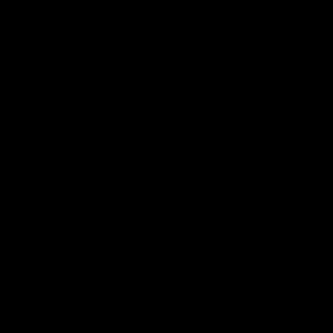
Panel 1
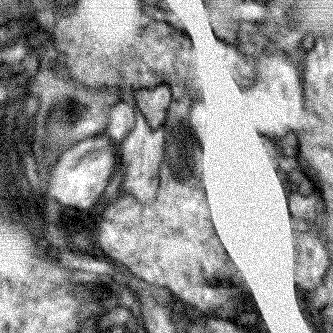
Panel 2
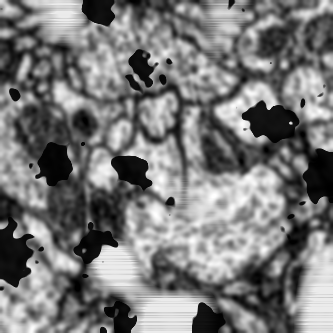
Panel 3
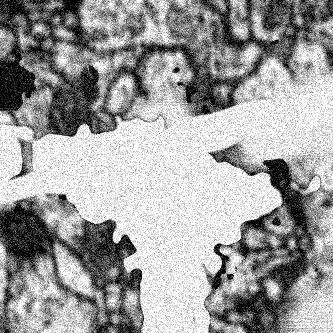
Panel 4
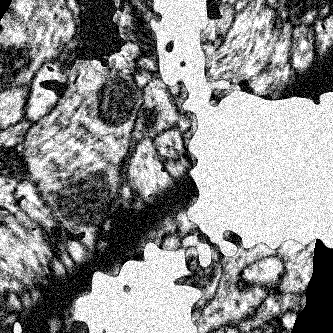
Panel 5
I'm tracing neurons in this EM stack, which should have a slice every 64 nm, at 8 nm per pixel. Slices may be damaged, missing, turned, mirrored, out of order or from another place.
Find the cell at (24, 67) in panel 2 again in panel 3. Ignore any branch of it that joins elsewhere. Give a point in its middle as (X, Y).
(42, 70)

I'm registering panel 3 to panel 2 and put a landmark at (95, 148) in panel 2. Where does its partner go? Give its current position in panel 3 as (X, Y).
(103, 154)

